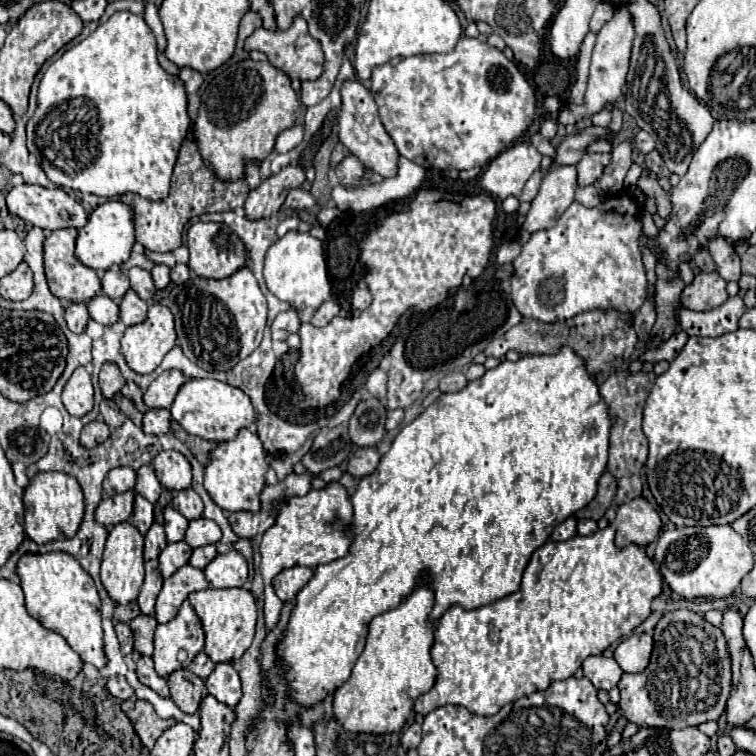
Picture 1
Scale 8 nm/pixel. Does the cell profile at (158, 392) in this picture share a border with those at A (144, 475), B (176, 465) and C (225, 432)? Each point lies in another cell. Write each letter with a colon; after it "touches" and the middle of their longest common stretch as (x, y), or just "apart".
A: apart
B: apart
C: touches (177, 392)

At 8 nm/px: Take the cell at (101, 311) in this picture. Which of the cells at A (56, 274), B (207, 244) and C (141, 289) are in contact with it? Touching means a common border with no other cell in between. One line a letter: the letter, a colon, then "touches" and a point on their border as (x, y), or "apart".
A: touches (93, 296)
B: apart
C: apart

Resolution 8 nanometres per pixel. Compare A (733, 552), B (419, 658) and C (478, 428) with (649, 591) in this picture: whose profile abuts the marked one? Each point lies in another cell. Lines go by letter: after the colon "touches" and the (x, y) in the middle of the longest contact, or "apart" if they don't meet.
A: touches (662, 577)
B: touches (434, 668)
C: touches (502, 597)

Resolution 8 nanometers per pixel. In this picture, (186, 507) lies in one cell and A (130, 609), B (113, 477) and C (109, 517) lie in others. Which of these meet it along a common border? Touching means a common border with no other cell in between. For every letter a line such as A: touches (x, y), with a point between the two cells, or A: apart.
A: apart
B: apart
C: apart

